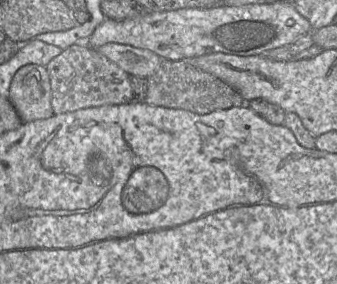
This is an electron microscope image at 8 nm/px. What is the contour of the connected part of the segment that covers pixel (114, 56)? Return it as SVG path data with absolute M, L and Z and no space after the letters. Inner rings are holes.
M108 43L97 50L130 76L147 78L162 62L162 58L155 52L127 44Z

